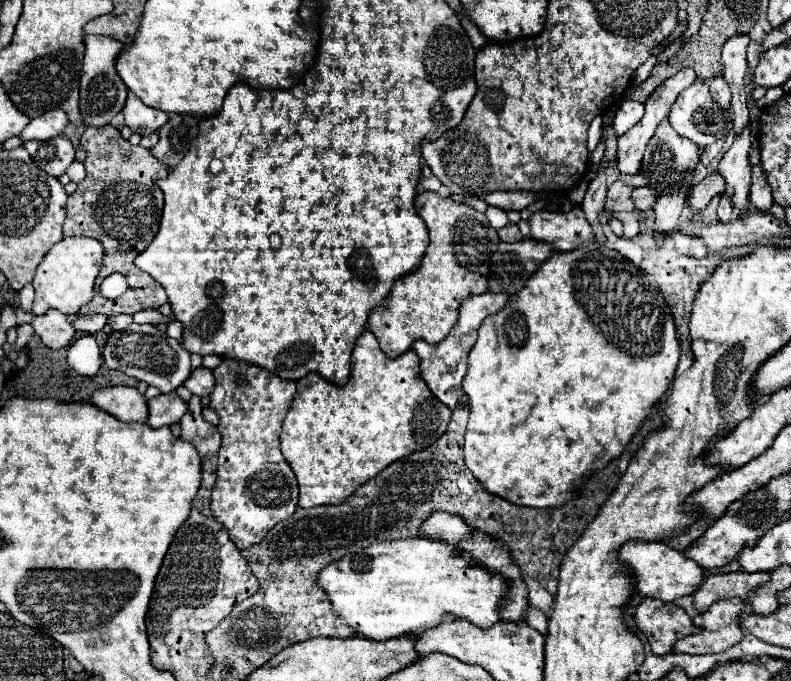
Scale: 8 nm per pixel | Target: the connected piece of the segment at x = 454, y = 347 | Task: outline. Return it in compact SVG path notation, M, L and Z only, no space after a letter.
M486 292L486 294L480 294L480 296L470 296L470 300L466 300L462 306L460 306L460 318L456 322L456 326L450 330L450 334L438 342L438 344L426 344L424 340L418 340L414 344L414 352L420 356L420 362L422 362L422 376L424 376L424 382L428 384L428 388L432 390L432 394L442 402L446 404L450 410L458 408L464 400L464 390L462 390L462 380L466 376L466 358L468 358L468 352L472 350L474 342L476 342L476 332L480 328L480 324L484 322L486 316L498 312L508 300L508 294L494 294L494 292Z

